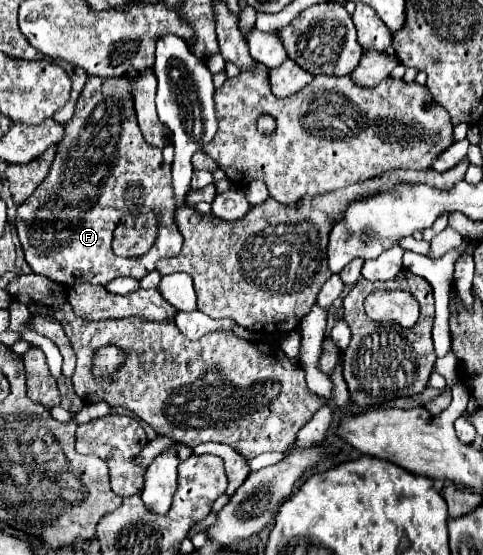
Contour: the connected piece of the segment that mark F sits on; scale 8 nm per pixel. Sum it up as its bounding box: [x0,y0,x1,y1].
[18,76,182,286]

